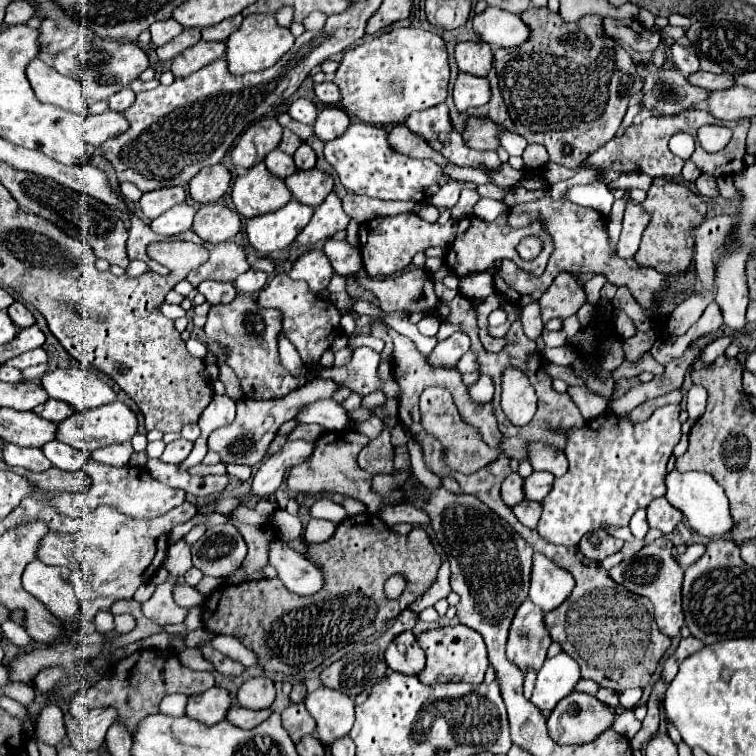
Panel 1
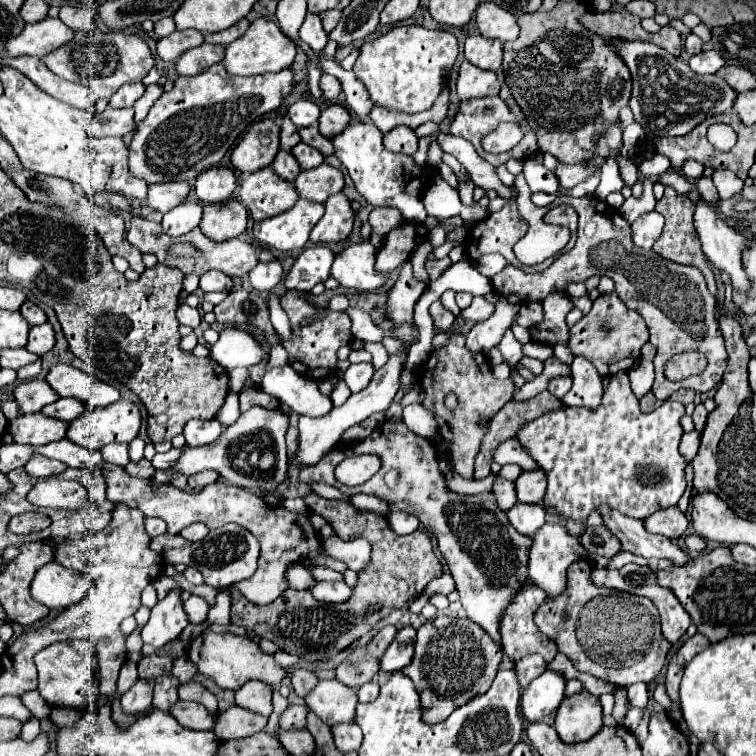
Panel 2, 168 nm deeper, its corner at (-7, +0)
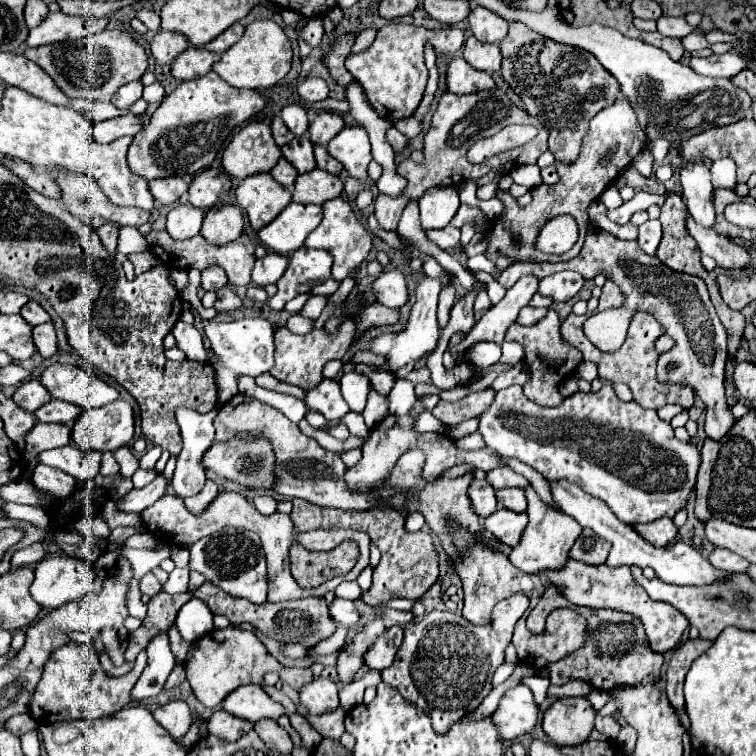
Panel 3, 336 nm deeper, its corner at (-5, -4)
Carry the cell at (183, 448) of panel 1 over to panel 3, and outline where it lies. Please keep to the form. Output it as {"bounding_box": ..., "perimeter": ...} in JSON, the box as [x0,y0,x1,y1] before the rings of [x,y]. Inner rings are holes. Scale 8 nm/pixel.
{"bounding_box":[132,468,156,488],"perimeter":[[[138,468],[134,472],[134,476],[132,476],[134,488],[142,488],[142,486],[150,484],[150,480],[154,480],[154,476],[156,476],[156,470],[142,470],[142,468]]]}

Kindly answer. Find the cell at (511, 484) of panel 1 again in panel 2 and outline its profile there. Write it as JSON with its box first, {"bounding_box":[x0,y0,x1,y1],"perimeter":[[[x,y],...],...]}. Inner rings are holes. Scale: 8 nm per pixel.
{"bounding_box":[492,478,516,510],"perimeter":[[[496,478],[492,484],[492,494],[496,498],[496,504],[500,510],[510,510],[516,504],[516,490],[514,490],[514,482],[504,480],[504,478]]]}

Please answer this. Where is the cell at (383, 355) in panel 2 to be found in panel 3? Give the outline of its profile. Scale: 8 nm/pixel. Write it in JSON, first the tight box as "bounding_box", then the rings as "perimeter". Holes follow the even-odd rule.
{"bounding_box":[362,386,388,428],"perimeter":[[[372,386],[370,394],[368,394],[368,400],[366,400],[366,408],[362,412],[362,416],[366,420],[366,426],[374,428],[374,424],[378,424],[378,420],[384,420],[386,414],[388,414],[388,400],[384,396],[380,396]]]}

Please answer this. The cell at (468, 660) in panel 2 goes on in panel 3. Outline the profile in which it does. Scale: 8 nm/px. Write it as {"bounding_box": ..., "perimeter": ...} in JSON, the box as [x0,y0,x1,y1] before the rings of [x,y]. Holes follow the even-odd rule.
{"bounding_box":[382,594,528,732],"perimeter":[[[514,594],[494,606],[490,626],[470,624],[452,612],[430,612],[424,620],[406,624],[398,660],[382,672],[382,682],[400,690],[402,698],[428,714],[434,732],[448,732],[450,724],[476,710],[492,690],[492,674],[504,662],[504,650],[512,640],[514,624],[526,608],[528,598]]]}

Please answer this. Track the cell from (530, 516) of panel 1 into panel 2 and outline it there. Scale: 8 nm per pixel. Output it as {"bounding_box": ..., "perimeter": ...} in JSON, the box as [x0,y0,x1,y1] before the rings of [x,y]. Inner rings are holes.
{"bounding_box":[506,502,546,536],"perimeter":[[[518,502],[506,514],[508,514],[508,520],[512,522],[512,526],[524,536],[532,536],[546,522],[546,512],[540,504],[532,506],[532,504]]]}

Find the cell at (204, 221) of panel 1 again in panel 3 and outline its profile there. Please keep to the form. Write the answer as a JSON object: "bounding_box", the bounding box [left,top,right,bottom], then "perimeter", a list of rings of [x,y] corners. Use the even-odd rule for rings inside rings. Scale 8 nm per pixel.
{"bounding_box":[202,206,244,246],"perimeter":[[[216,206],[210,208],[204,216],[202,224],[202,238],[214,246],[226,246],[240,238],[244,228],[244,216],[238,206]]]}

